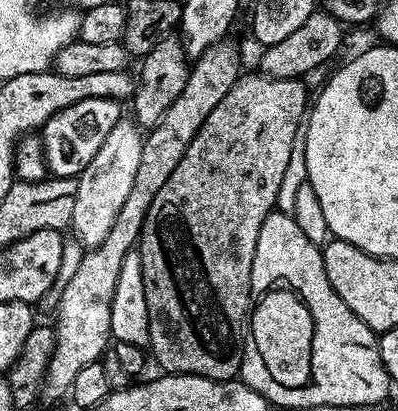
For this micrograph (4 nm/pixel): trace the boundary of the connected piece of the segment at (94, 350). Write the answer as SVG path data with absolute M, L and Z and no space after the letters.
M227 41L219 42L206 50L202 56L196 58L194 65L190 68L188 81L186 86L183 87L182 94L175 99L174 103L171 103L171 107L167 109L167 114L164 115L156 128L146 134L142 142L139 170L135 175L135 186L131 189L126 202L123 203L119 218L115 221L115 227L111 229L103 244L99 244L96 248L86 252L85 257L80 261L78 270L75 271L75 275L71 277L69 283L62 286L61 297L58 296L57 299L57 316L59 315L61 325L58 323L56 328L56 351L53 353L46 373L45 385L47 389L49 387L55 391L70 390L79 372L83 371L88 364L100 360L104 356L102 355L104 351L106 354L112 340L110 331L111 304L114 302L115 291L118 287L119 268L122 267L123 258L127 255L127 251L134 248L140 240L142 223L145 222L146 213L150 209L151 203L154 202L159 187L163 187L167 179L170 178L171 172L175 171L180 159L186 154L187 147L190 146L194 135L198 133L199 127L203 125L211 111L223 101L223 96L227 95L241 75L239 51L235 46L228 43Z

